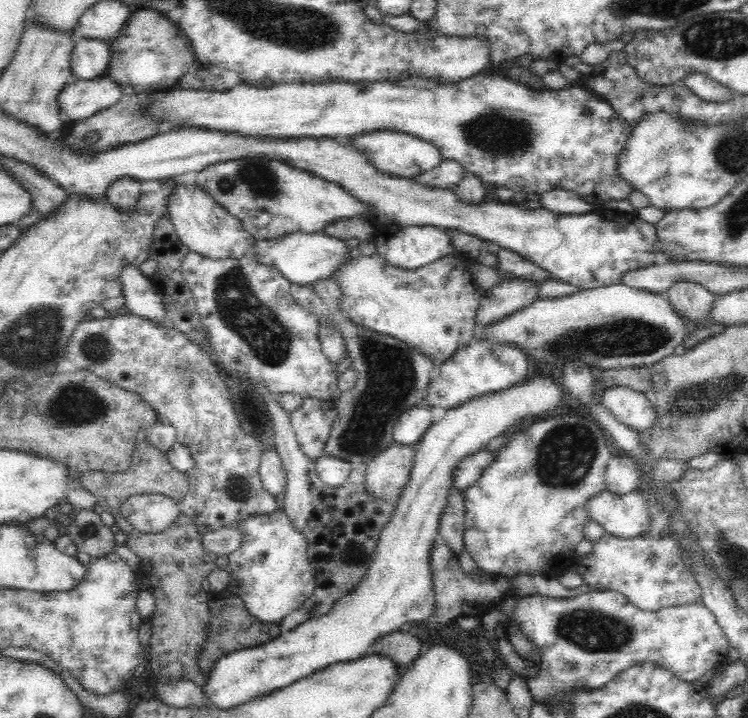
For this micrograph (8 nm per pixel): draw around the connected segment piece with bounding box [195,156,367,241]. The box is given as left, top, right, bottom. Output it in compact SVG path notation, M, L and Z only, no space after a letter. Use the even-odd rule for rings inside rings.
M246 156L246 158L212 164L212 166L198 172L195 184L200 190L210 193L210 196L232 216L236 217L243 228L257 241L279 237L298 230L306 233L322 231L326 226L334 224L338 220L360 218L367 213L367 204L363 204L361 200L351 196L341 186L305 170L299 170L282 160L267 156ZM264 214L266 216L270 214L270 222L264 226L258 226L260 224L258 216L262 216L262 220L264 220Z

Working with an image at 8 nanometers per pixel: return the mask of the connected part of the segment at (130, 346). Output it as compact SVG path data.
M126 314L79 322L68 341L65 358L82 371L94 373L140 395L154 409L158 424L168 424L175 429L177 442L188 448L195 463L187 473L189 490L180 502L181 516L190 517L197 525L219 529L236 525L249 516L266 515L277 509L275 497L266 492L259 477L260 460L264 454L262 444L240 426L241 415L230 399L228 384L220 377L220 369L210 359L206 348L192 342L189 336L175 328Z

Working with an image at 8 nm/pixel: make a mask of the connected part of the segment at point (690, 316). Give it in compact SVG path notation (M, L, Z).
M676 282L666 290L672 308L685 320L697 324L695 330L706 327L706 318L712 312L714 295L701 284L695 282Z

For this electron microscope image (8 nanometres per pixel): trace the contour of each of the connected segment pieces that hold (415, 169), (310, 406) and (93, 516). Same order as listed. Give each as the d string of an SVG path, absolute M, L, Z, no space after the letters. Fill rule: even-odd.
M378 130L378 132L370 132L370 134L360 134L358 138L350 138L350 144L354 144L354 148L360 149L374 163L374 167L378 171L407 179L428 172L443 161L438 147L404 132Z
M303 398L299 408L290 413L291 426L302 453L310 460L324 455L336 418L334 402Z
M92 509L81 510L67 526L67 534L77 550L89 554L92 559L108 556L116 546L115 528L106 526Z

